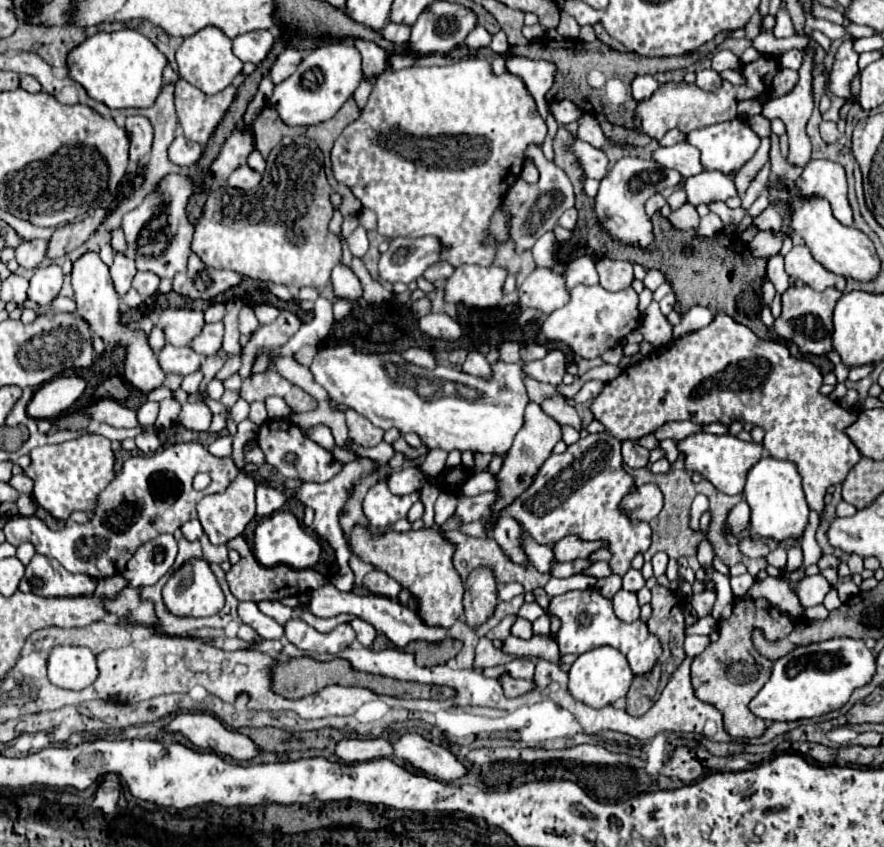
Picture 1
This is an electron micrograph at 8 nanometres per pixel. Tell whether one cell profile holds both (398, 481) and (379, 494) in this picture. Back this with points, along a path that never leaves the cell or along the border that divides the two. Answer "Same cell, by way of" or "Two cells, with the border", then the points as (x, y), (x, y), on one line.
Two cells, with the border (382, 479), (389, 485), (393, 494), (407, 495), (421, 489)

